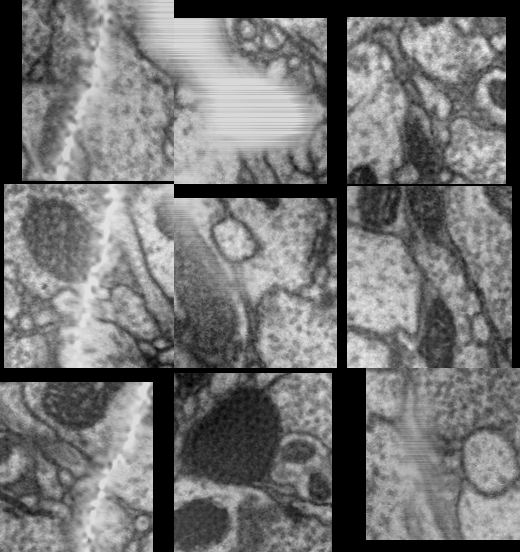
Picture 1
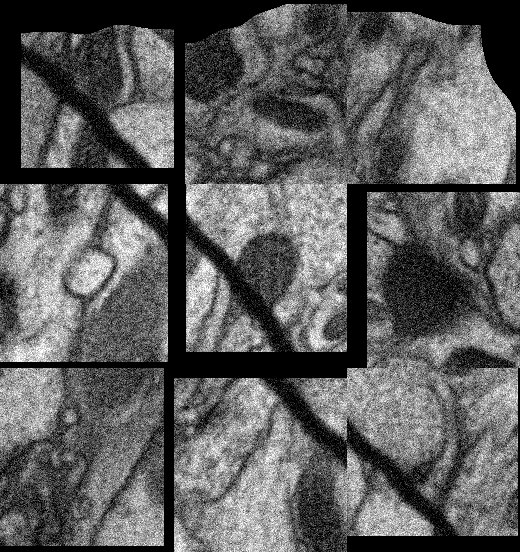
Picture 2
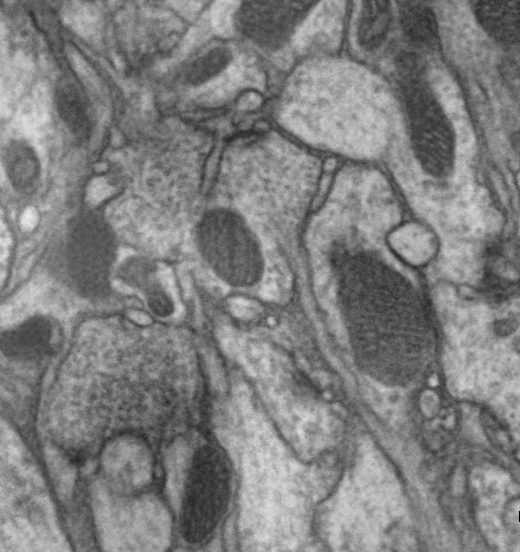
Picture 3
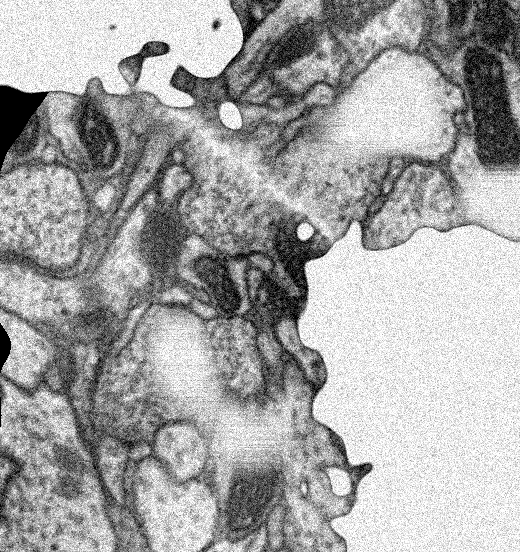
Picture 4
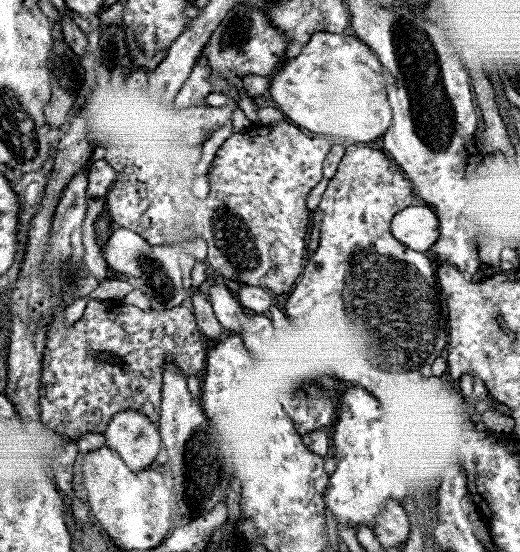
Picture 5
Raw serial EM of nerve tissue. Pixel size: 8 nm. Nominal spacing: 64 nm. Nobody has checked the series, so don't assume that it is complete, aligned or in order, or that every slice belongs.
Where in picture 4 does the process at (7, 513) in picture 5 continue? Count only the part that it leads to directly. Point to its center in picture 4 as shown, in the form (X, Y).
(54, 542)

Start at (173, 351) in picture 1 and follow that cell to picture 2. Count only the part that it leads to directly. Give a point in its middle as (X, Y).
(194, 415)

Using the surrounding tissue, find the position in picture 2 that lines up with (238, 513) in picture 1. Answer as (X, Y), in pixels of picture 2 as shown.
(428, 367)

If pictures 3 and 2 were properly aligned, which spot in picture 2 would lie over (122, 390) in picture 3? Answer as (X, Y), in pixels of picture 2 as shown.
(364, 411)

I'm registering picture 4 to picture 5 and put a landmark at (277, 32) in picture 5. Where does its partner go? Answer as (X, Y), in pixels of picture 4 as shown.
(348, 41)

